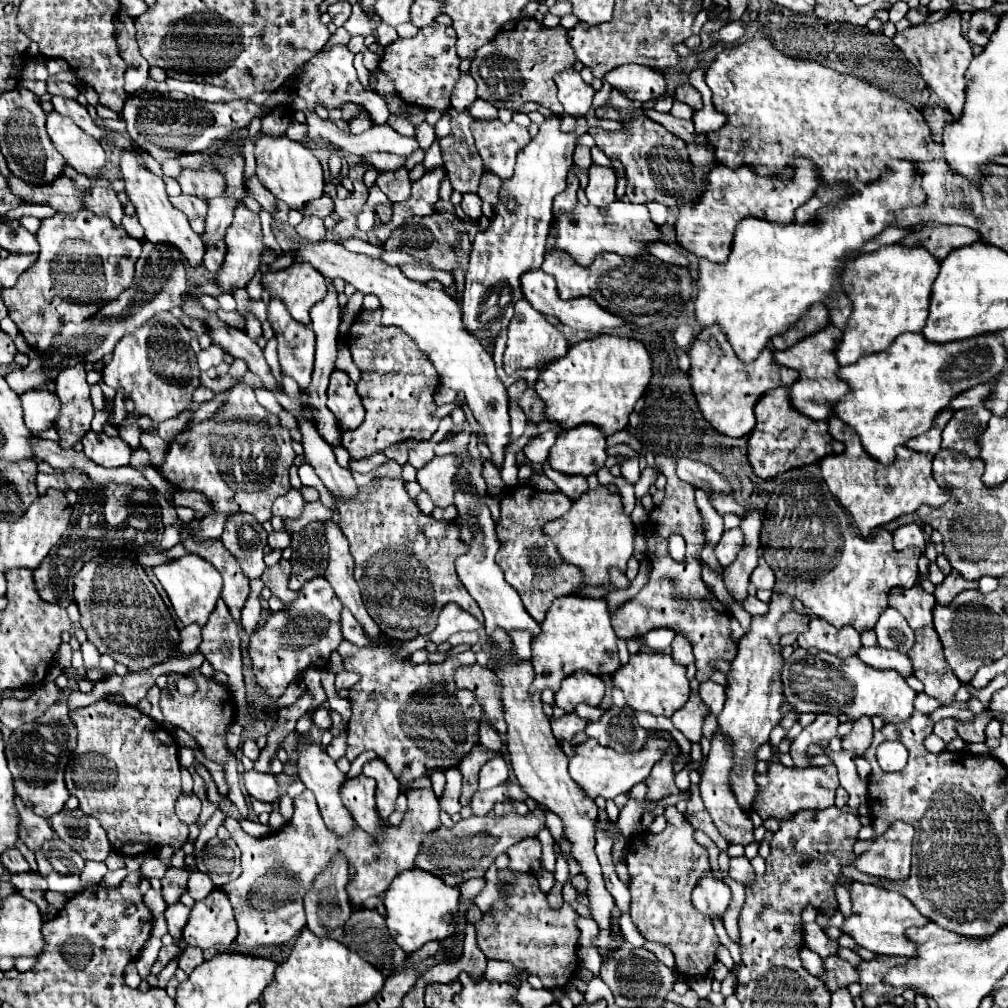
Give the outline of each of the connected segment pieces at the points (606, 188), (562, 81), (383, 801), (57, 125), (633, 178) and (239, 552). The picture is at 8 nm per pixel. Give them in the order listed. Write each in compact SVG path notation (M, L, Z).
M591 165L589 185L585 193L593 205L597 205L601 211L607 211L607 205L615 201L615 183L617 183L617 177L613 171L609 171L609 167Z
M575 69L561 71L559 75L555 75L555 83L557 83L557 97L565 107L565 115L585 117L591 111L595 89L587 85Z
M381 759L369 761L363 767L363 773L377 781L377 811L379 811L379 817L387 821L387 817L395 809L395 799L399 797L399 781Z
M57 111L47 113L47 135L55 149L65 157L67 165L79 175L89 179L99 175L105 165L105 151L95 139L91 139L91 135L71 123L71 119L59 115Z
M637 115L631 121L623 121L619 131L605 131L601 127L591 127L589 135L597 141L597 147L607 157L617 157L627 171L627 197L631 203L657 201L667 207L677 207L687 203L697 193L693 183L691 161L687 157L687 143L671 135L663 125L651 121L645 115Z
M247 513L229 515L221 535L221 543L231 555L235 555L247 579L261 577L265 569L263 549L267 545L267 533L253 515Z

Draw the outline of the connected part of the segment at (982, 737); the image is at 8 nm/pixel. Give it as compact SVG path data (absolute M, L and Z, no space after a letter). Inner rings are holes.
M987 713L977 714L971 722L959 722L957 733L966 743L979 743L986 740L985 729L992 719Z

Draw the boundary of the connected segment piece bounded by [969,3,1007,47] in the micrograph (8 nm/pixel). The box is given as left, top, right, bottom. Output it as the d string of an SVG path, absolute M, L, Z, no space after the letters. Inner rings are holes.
M997 3L991 9L985 11L973 11L971 19L969 19L969 39L975 45L985 47L985 43L989 43L999 19L1007 13L1007 7Z

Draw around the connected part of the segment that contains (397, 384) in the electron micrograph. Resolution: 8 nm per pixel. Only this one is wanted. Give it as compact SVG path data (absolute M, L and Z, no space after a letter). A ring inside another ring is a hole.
M381 309L361 311L347 335L353 361L361 369L357 393L361 395L367 411L363 427L343 433L343 447L353 459L369 457L377 451L383 451L387 445L407 439L427 441L439 427L439 421L431 417L431 413L437 409L433 391L439 386L439 375L433 363L427 355L415 349L415 341L407 333L403 333L399 327L383 327L379 321ZM420 385L429 389L419 389Z

